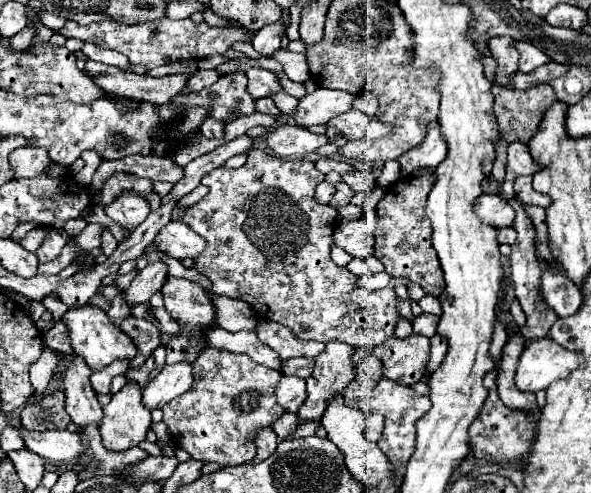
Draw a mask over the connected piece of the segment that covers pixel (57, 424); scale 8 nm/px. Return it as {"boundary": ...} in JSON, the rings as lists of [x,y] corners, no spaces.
{"boundary":[[[61,390],[35,398],[21,408],[21,424],[27,430],[61,430],[67,428],[69,422],[69,414],[65,412],[65,396]]]}

